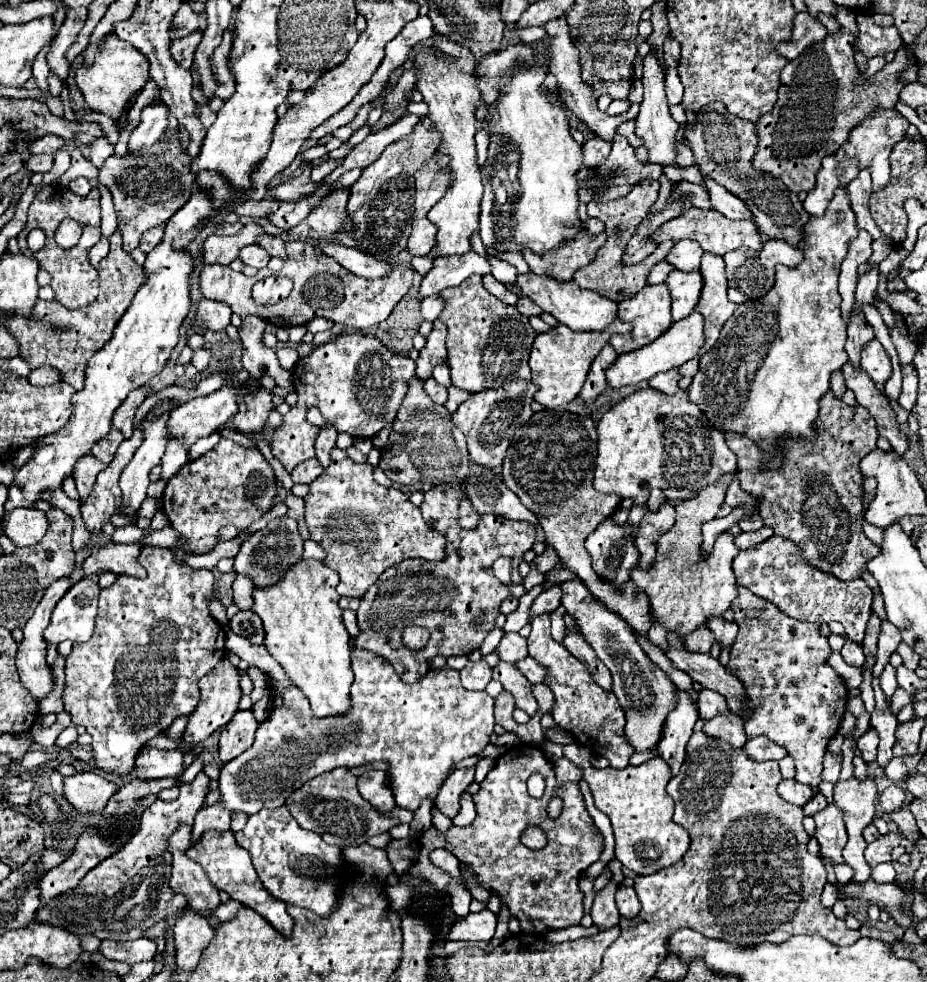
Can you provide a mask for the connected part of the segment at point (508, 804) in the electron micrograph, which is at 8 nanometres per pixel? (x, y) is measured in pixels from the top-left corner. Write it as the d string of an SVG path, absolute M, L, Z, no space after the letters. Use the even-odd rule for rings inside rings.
M517 744L497 758L495 768L481 782L481 790L473 796L473 802L477 818L469 828L449 828L441 834L431 826L419 838L421 854L409 872L427 878L437 892L447 894L449 876L429 860L433 848L447 848L467 864L471 872L475 872L481 886L503 898L503 904L511 908L511 914L521 920L523 932L545 932L545 928L567 928L579 924L583 918L583 892L577 888L577 880L599 860L603 852L603 836L585 810L577 782L557 786L553 764L543 750L531 748L529 744ZM535 772L547 778L547 790L541 798L531 798L527 792L527 780ZM553 796L563 800L563 810L557 818L549 818L547 814L547 804ZM531 826L545 832L545 848L531 850L521 842L521 836Z

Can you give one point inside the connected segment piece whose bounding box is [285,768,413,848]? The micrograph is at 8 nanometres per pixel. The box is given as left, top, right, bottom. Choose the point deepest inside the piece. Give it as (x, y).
(330, 805)

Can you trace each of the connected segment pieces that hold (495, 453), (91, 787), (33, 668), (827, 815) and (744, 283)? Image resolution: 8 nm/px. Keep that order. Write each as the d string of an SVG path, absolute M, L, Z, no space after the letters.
M513 380L503 384L497 390L477 392L467 402L463 402L457 412L453 414L455 426L467 436L467 450L475 464L493 470L501 468L507 448L511 444L511 436L531 418L529 404L533 402L533 394L537 392L537 386L529 380Z
M81 772L65 778L63 790L65 798L79 814L91 814L105 808L107 800L117 792L117 784L105 776L97 776L95 772Z
M61 578L61 580L55 580L43 600L39 602L39 606L35 608L35 614L31 616L31 620L27 620L23 632L25 632L25 638L23 642L19 644L19 650L17 650L17 672L19 672L19 678L21 678L21 684L27 688L27 692L31 692L31 696L35 696L35 700L43 700L51 690L53 690L53 678L51 678L51 672L49 672L49 666L45 662L45 654L47 654L47 644L43 644L43 630L47 628L49 624L49 618L51 618L51 612L55 608L55 604L63 598L63 594L71 588L71 582L69 578Z
M827 804L819 814L815 814L815 822L817 822L815 838L821 846L821 854L827 856L833 864L843 862L841 850L845 848L847 842L843 812L839 812L835 804Z
M767 240L763 244L763 250L747 250L739 248L733 252L727 252L725 256L725 266L727 266L727 282L729 282L729 300L735 304L747 302L747 300L757 300L763 298L771 286L775 284L775 266L785 264L785 266L797 266L803 260L803 250L783 244L783 240Z

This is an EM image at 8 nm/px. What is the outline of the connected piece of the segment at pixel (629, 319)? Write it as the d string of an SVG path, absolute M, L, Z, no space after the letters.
M659 284L659 286L645 286L639 294L635 294L629 300L619 302L619 320L631 324L631 332L629 334L617 334L611 336L609 344L615 348L617 354L623 352L631 352L631 348L641 348L649 342L653 342L657 336L661 336L669 326L671 326L671 298L669 298L669 290L667 284Z

